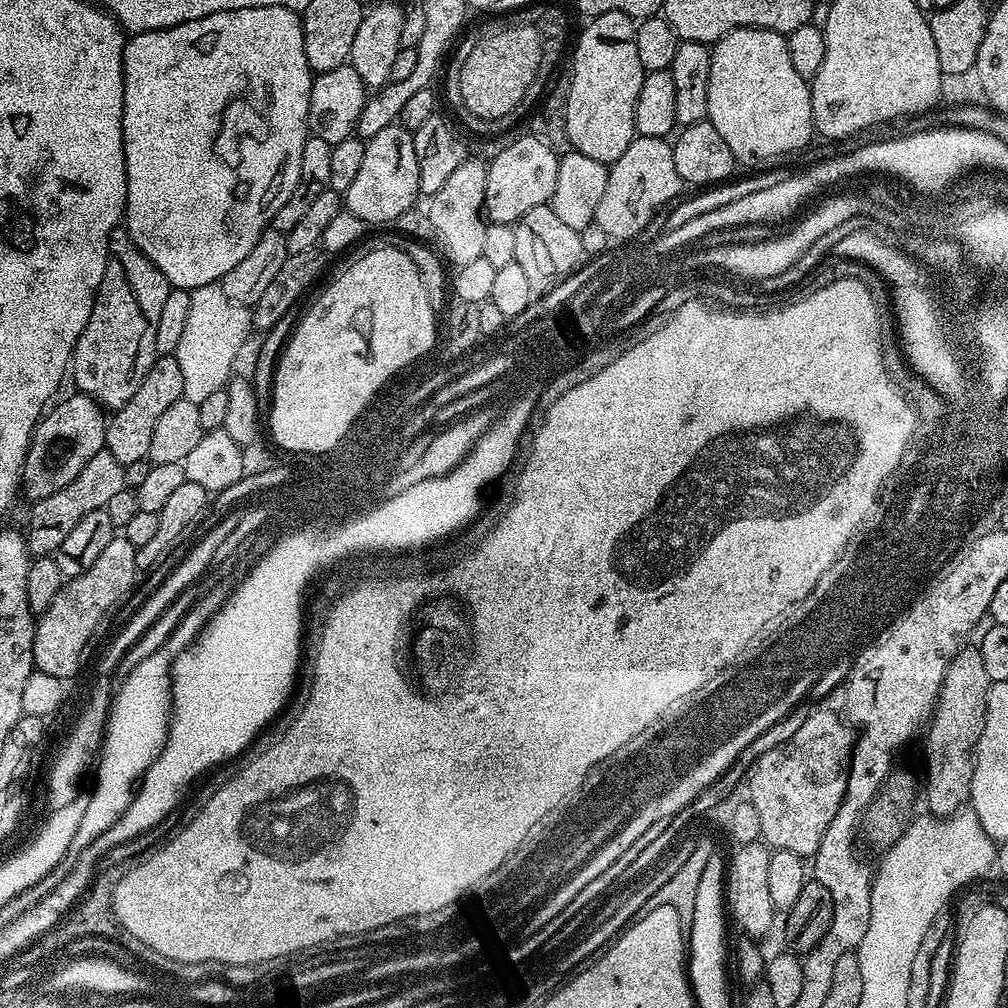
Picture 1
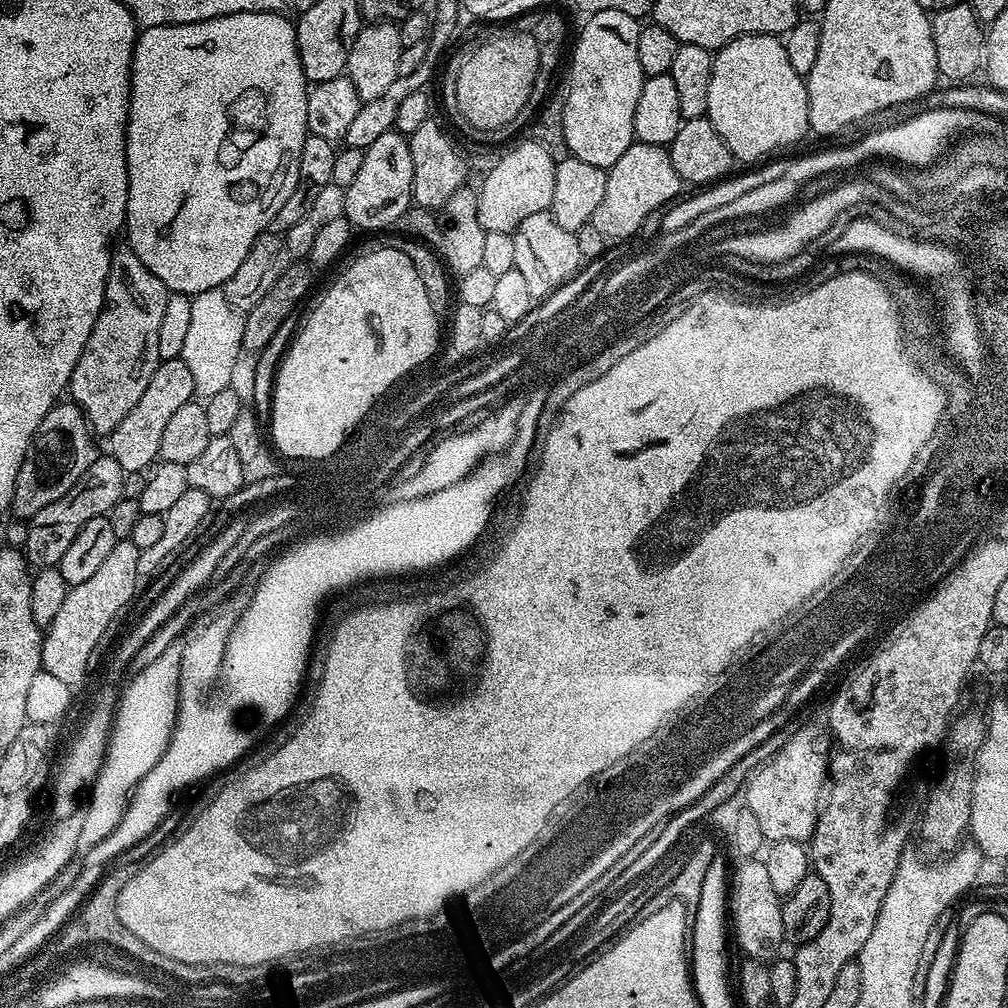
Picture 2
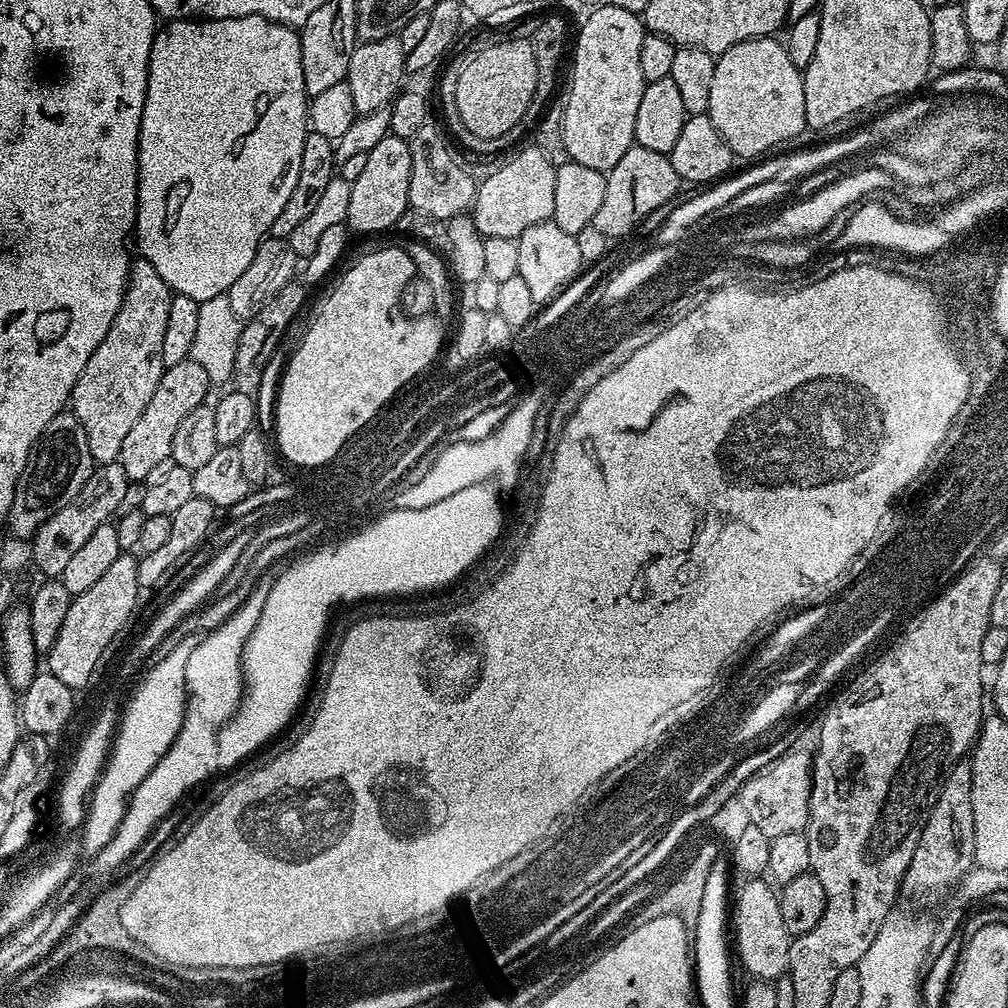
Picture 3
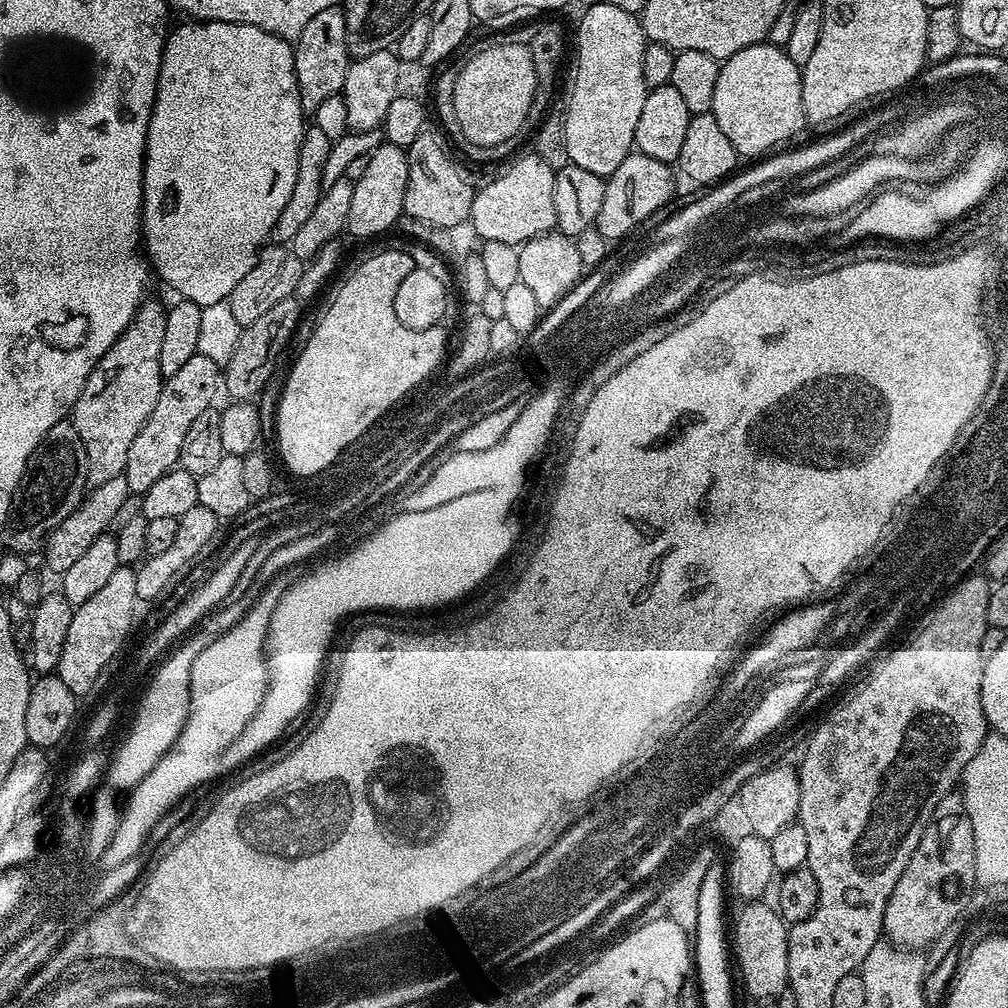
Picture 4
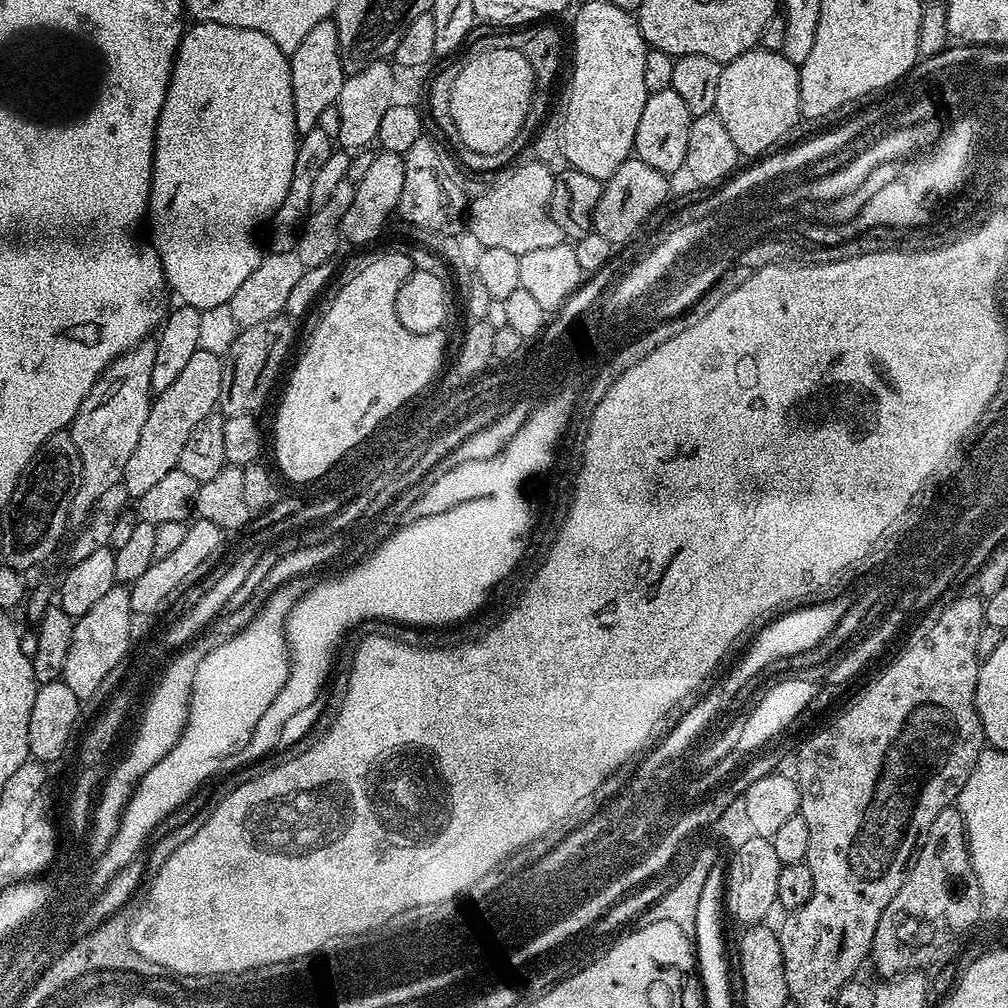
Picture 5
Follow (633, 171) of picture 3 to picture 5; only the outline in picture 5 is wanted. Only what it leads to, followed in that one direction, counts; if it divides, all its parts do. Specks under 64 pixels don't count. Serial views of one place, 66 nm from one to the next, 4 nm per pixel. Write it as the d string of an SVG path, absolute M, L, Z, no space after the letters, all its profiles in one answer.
M629 158L622 162L612 177L603 181L598 206L592 215L592 231L602 234L613 246L624 246L622 244L663 206L668 196L668 180L665 173L654 170L654 166L646 166L641 160Z

